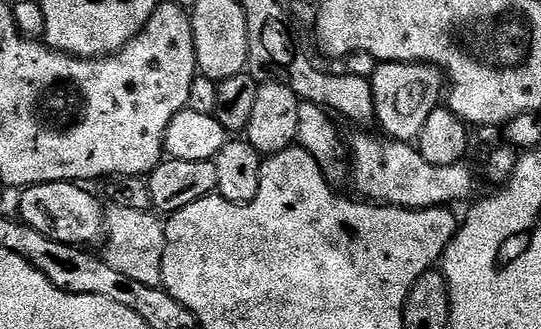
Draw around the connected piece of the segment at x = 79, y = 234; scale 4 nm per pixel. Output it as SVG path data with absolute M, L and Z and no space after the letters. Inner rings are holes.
M64 182L61 184L36 184L34 188L26 189L22 193L23 201L19 204L18 215L22 223L28 224L33 230L45 234L62 244L74 244L76 246L91 246L95 239L102 237L105 232L105 208L98 204L89 193L86 187L75 182Z

